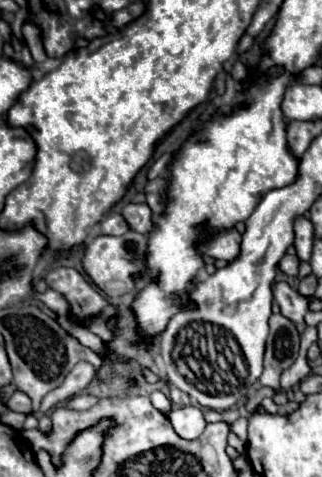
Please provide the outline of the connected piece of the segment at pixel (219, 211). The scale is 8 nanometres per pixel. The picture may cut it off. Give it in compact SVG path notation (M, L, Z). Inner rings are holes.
M285 74L263 86L251 86L245 92L249 108L239 108L231 116L215 114L199 134L181 146L181 156L171 164L167 210L155 222L155 236L149 238L149 270L145 276L159 276L159 282L145 286L133 304L145 336L163 332L169 318L189 306L187 290L191 288L191 278L203 266L201 256L193 248L199 234L197 226L207 222L211 230L231 228L253 212L265 192L295 180L297 158L287 148L279 108L285 86L291 82L291 76ZM173 294L181 294L181 298L175 302Z

